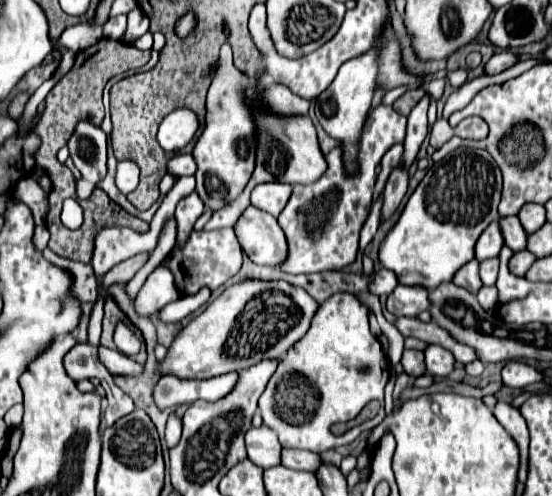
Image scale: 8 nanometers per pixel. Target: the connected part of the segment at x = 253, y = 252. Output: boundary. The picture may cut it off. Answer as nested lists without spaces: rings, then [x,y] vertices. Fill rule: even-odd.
[[[249,204],[235,222],[235,234],[241,250],[255,264],[277,266],[285,260],[285,234],[281,234],[281,228],[271,214]]]

